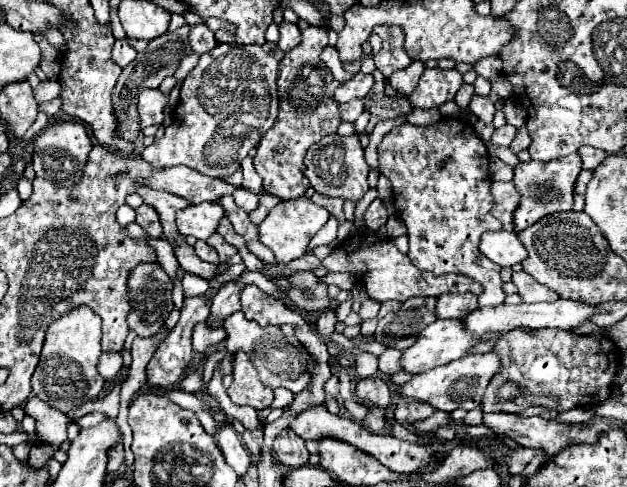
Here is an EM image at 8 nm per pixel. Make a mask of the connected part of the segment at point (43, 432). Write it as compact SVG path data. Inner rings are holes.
M31 396L25 402L25 414L35 418L37 422L35 432L37 432L39 444L47 444L53 450L59 450L61 442L67 440L67 426L71 424L71 420L59 410L55 410L53 406L49 406L47 402L39 400L37 396Z

